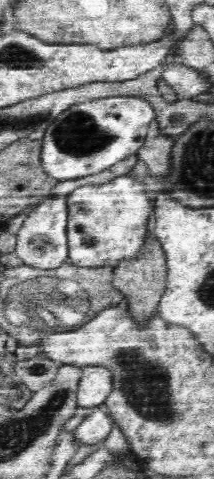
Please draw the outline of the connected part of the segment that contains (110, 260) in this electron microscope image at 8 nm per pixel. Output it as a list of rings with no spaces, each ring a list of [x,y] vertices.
[[[130,174],[115,177],[113,181],[101,185],[85,185],[73,190],[66,195],[68,211],[68,262],[78,266],[103,266],[115,267],[119,261],[127,257],[135,257],[143,247],[145,235],[149,232],[154,208],[145,194],[143,183],[135,181]]]

